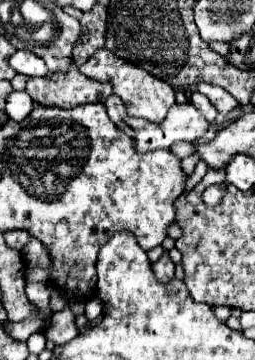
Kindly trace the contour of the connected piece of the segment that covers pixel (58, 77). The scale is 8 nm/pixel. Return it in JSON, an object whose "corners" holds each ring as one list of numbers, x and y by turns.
{"corners":[[72,63,70,73,48,73,46,77,32,77,26,91,44,107,74,109,84,103,104,103,112,95,110,83,88,79]]}

